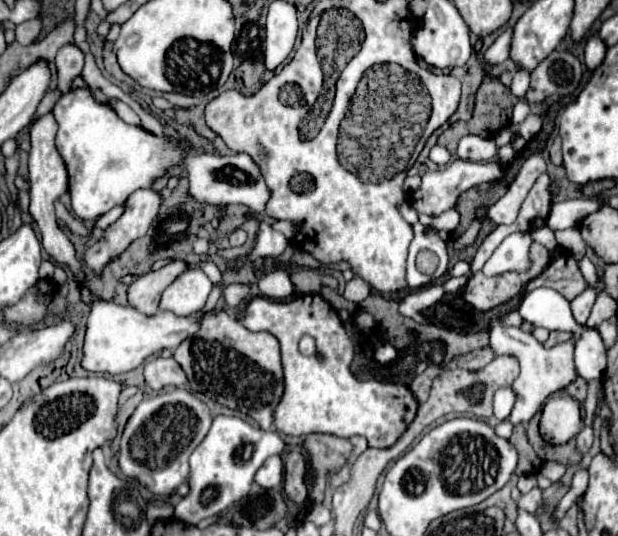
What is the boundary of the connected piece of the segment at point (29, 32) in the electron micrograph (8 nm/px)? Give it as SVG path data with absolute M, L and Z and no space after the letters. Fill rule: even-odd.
M34 18L34 20L28 20L28 22L20 24L20 26L16 26L16 42L22 44L22 46L28 46L38 38L40 30L42 30L42 20L40 18Z

